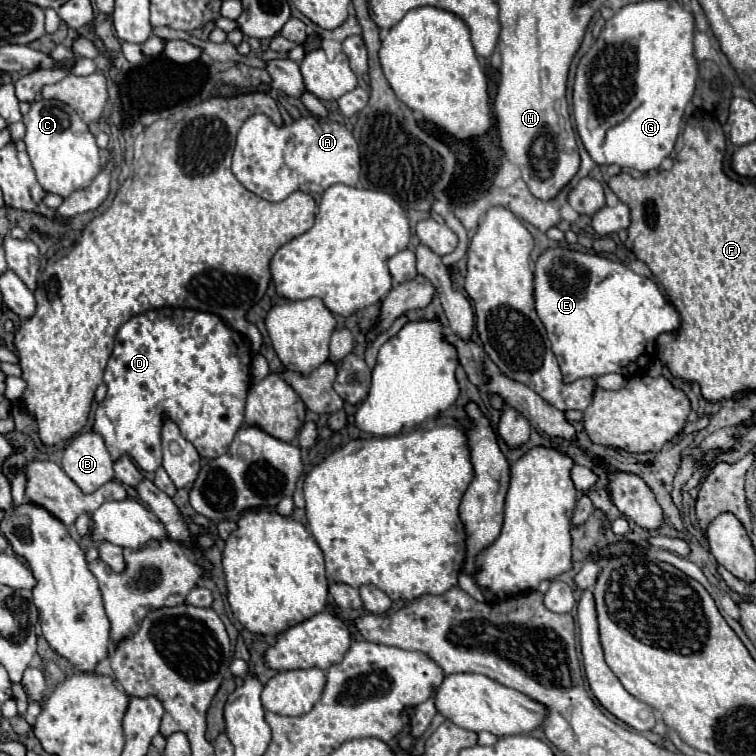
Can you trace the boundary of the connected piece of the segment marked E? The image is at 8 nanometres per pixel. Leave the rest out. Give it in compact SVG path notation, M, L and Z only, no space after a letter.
M557 246L557 248L547 248L545 252L539 254L533 276L535 276L535 308L537 308L537 314L539 314L545 330L547 330L547 336L549 336L551 346L553 346L553 354L559 360L559 366L561 366L561 372L563 372L563 380L565 382L575 382L575 380L585 378L585 376L597 378L597 376L609 374L609 372L623 374L623 372L627 372L627 368L635 368L637 366L637 360L643 360L645 362L643 366L647 366L647 362L651 360L651 354L649 354L647 348L651 348L655 344L655 340L657 340L657 336L661 332L675 332L679 328L679 324L681 324L679 314L665 300L665 296L661 294L661 290L657 288L657 284L653 280L649 280L649 278L643 278L643 276L635 274L631 268L623 266L618 260L609 260L609 258L597 256L597 254L585 254L585 252L577 252L577 250L569 250L569 248Z

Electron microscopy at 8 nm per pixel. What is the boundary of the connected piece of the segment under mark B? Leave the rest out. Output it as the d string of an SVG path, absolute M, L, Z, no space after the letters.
M95 432L77 434L63 452L63 470L85 492L95 492L105 482L113 480L113 460L105 442Z

